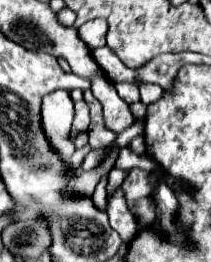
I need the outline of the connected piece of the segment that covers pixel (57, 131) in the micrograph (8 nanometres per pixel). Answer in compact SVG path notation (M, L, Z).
M67 90L51 92L43 98L41 116L43 116L43 130L49 142L59 150L62 160L69 170L75 172L81 165L84 157L91 151L89 144L76 149L71 142L71 124L73 124L73 100Z

